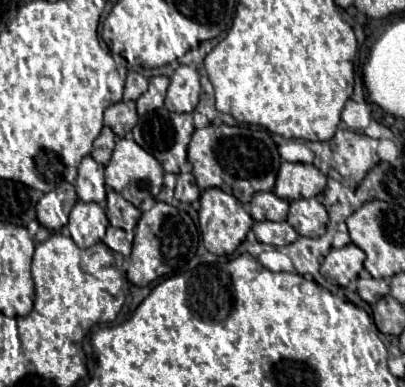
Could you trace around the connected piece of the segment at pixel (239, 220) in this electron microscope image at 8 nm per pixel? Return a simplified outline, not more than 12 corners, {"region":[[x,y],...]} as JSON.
{"region":[[220,188],[200,196],[204,246],[230,256],[254,220]]}

